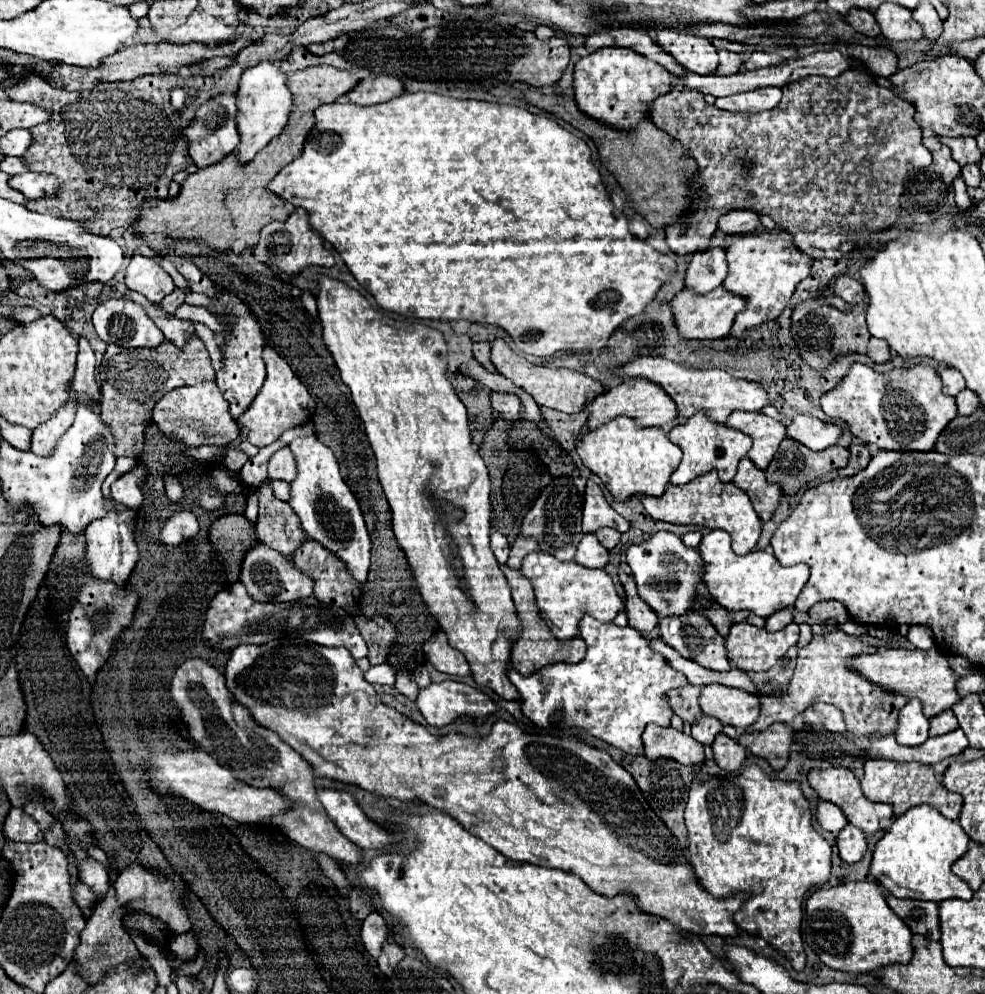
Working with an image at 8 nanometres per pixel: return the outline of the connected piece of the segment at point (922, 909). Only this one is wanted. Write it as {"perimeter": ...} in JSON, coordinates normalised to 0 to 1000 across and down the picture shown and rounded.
{"perimeter":[[[902,901],[902,911],[920,928],[928,940],[936,940],[944,946],[954,946],[952,909],[938,905],[916,905]]]}

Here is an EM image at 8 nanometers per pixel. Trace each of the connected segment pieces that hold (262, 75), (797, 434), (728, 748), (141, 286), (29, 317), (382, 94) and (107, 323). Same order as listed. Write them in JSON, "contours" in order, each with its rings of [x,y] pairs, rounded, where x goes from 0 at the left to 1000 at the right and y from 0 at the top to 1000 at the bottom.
{"contours":[[[[264,62],[252,70],[248,70],[244,78],[244,87],[240,93],[240,127],[244,135],[244,145],[240,149],[240,159],[244,165],[252,165],[262,151],[266,151],[276,139],[280,139],[292,123],[292,115],[296,109],[296,95],[290,89],[290,74],[282,70],[282,62]]],[[[806,419],[804,427],[800,429],[800,439],[816,449],[820,449],[822,453],[839,453],[841,449],[847,449],[851,439],[853,439],[853,431],[847,427],[839,427],[830,421],[824,419]]],[[[729,738],[725,744],[725,767],[739,777],[745,777],[753,771],[753,767],[757,765],[757,755],[743,742],[739,742],[737,738]]],[[[140,254],[134,258],[134,262],[128,270],[126,284],[128,284],[130,292],[136,292],[136,294],[148,298],[152,304],[162,304],[166,298],[171,298],[179,292],[173,276],[166,274],[164,268],[156,260],[142,258]]],[[[24,308],[14,310],[14,314],[16,314],[16,322],[18,322],[20,326],[32,324],[32,322],[37,322],[37,320],[41,320],[41,318],[43,318],[43,316],[41,316],[37,310],[24,310]]],[[[378,76],[368,78],[351,97],[357,105],[378,107],[410,95],[410,87],[400,76]]],[[[130,300],[102,306],[95,312],[93,322],[97,336],[108,346],[126,350],[158,350],[166,344],[164,332],[154,324],[148,312]]]]}

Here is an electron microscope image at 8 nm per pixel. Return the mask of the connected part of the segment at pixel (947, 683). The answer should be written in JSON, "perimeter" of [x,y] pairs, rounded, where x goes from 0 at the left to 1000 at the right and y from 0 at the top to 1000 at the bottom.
{"perimeter":[[[950,650],[944,654],[918,654],[918,652],[893,652],[889,658],[871,658],[861,666],[863,674],[869,674],[881,686],[904,694],[908,698],[916,698],[920,702],[932,702],[936,706],[940,722],[962,714],[977,700],[971,696],[973,680],[964,674],[960,658],[956,658]]]}

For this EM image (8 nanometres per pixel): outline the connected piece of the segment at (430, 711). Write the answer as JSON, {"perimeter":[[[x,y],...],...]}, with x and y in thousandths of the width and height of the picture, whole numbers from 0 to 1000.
{"perimeter":[[[459,684],[428,692],[422,710],[432,726],[441,732],[451,732],[467,720],[483,722],[481,726],[487,728],[504,714],[499,702],[493,696]]]}

